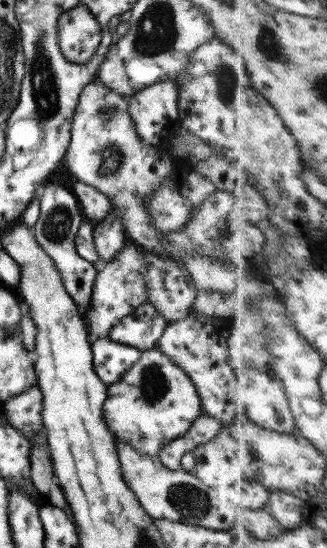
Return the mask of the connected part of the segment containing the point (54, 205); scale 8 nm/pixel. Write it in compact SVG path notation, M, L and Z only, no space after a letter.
M47 183L42 189L40 195L40 215L39 220L32 228L36 241L40 243L40 247L50 255L50 259L54 261L54 267L60 271L64 289L68 291L68 295L74 299L81 317L86 322L86 313L91 307L92 289L96 279L97 270L95 264L86 261L78 252L76 252L75 237L80 224L86 221L85 216L81 212L79 202L76 195L70 188L64 187L58 183Z

